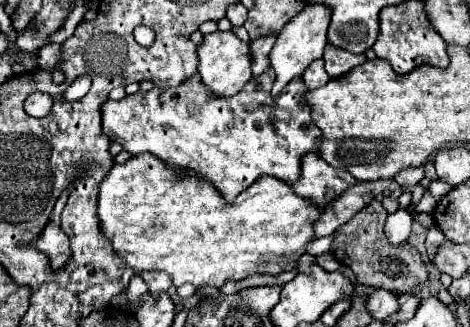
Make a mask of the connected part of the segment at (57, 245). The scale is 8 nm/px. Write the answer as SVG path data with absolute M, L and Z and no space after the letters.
M65 189L59 199L55 201L55 207L51 211L51 217L49 217L49 223L45 225L45 229L39 233L39 237L35 241L31 241L29 245L33 245L37 251L45 253L47 259L49 259L49 265L53 271L59 271L63 269L69 259L71 259L71 239L69 235L61 229L61 211L63 211L63 205L65 205L65 199L69 197L69 189Z

